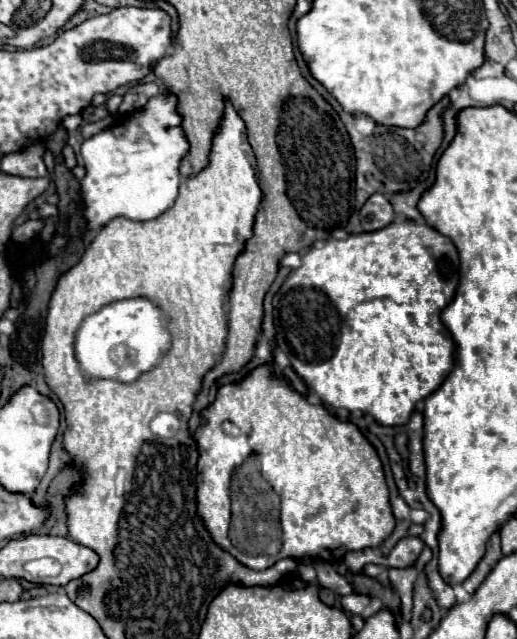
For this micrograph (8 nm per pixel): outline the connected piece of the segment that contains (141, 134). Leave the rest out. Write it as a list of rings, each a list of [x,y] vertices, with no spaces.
[[[161,92],[151,98],[145,110],[133,112],[131,116],[123,116],[115,126],[91,136],[81,146],[81,156],[85,162],[85,176],[81,180],[81,200],[85,204],[85,224],[89,224],[89,232],[97,232],[103,224],[107,224],[115,216],[129,216],[131,220],[151,220],[161,216],[167,208],[173,206],[177,198],[177,188],[181,182],[179,162],[185,156],[189,144],[179,128],[181,118],[175,112],[175,96],[169,92]]]

